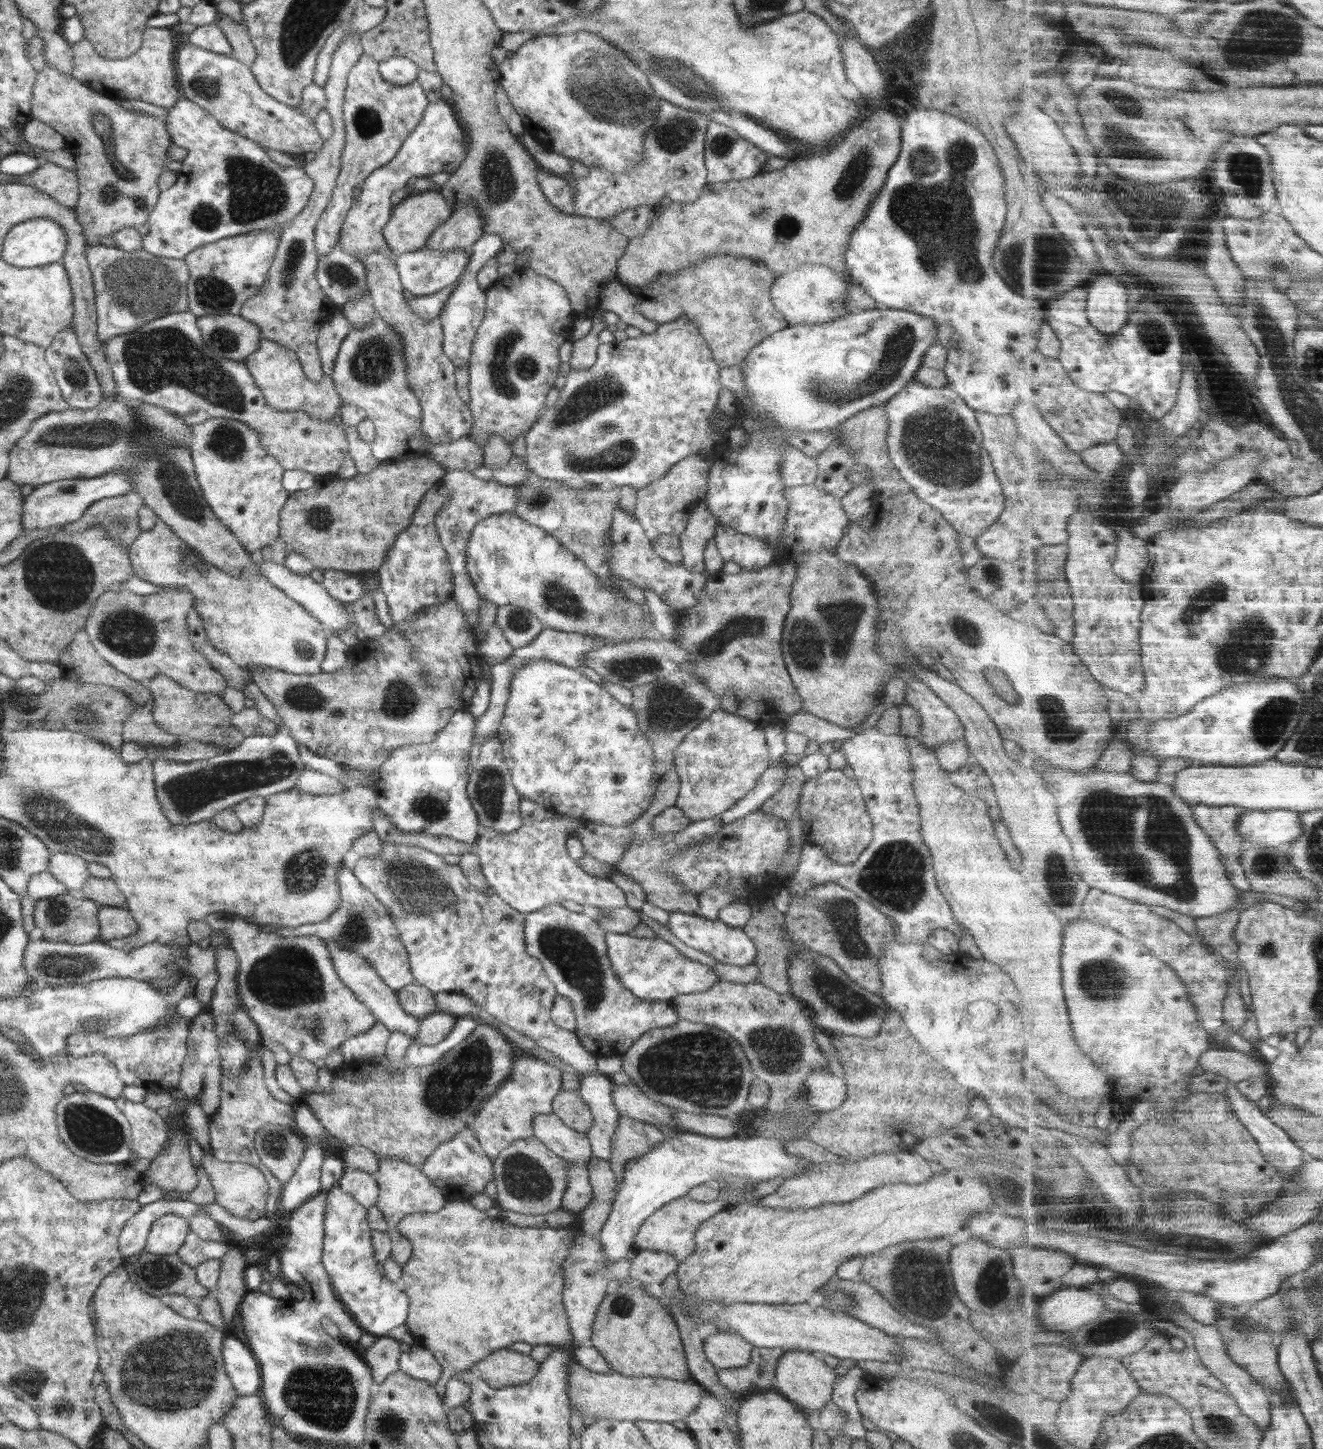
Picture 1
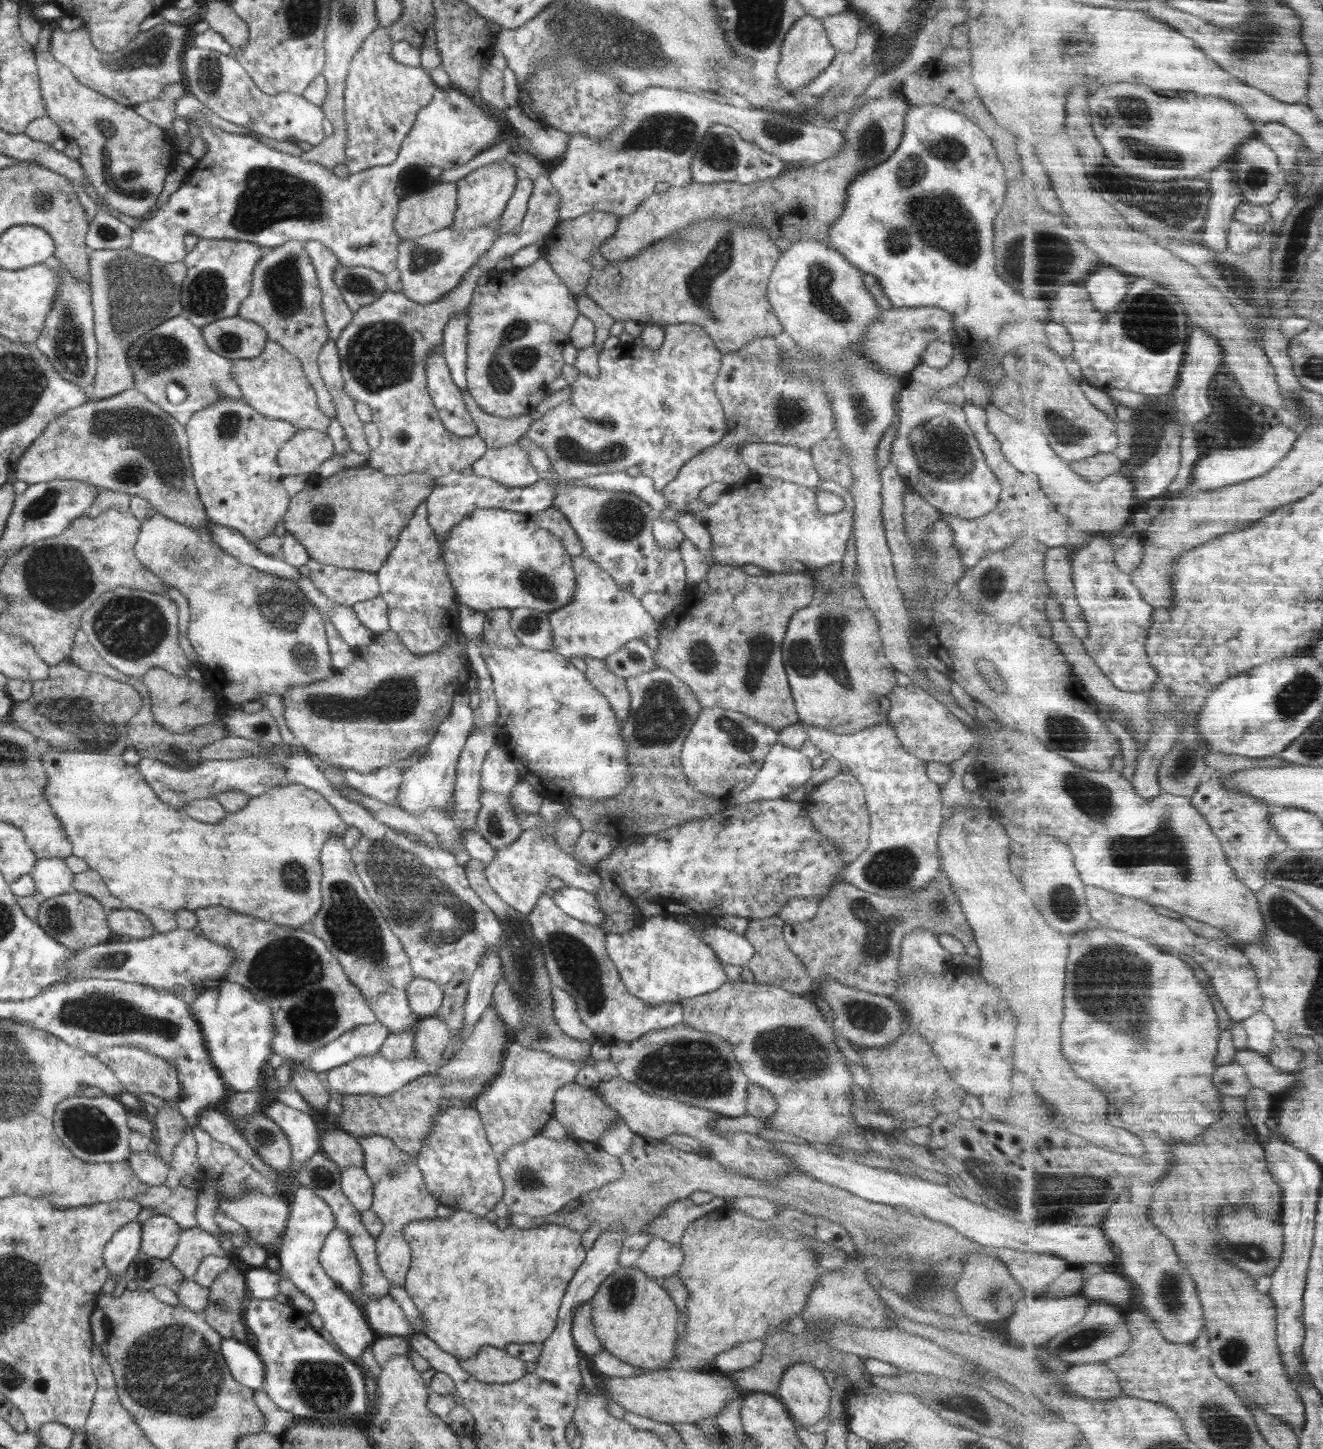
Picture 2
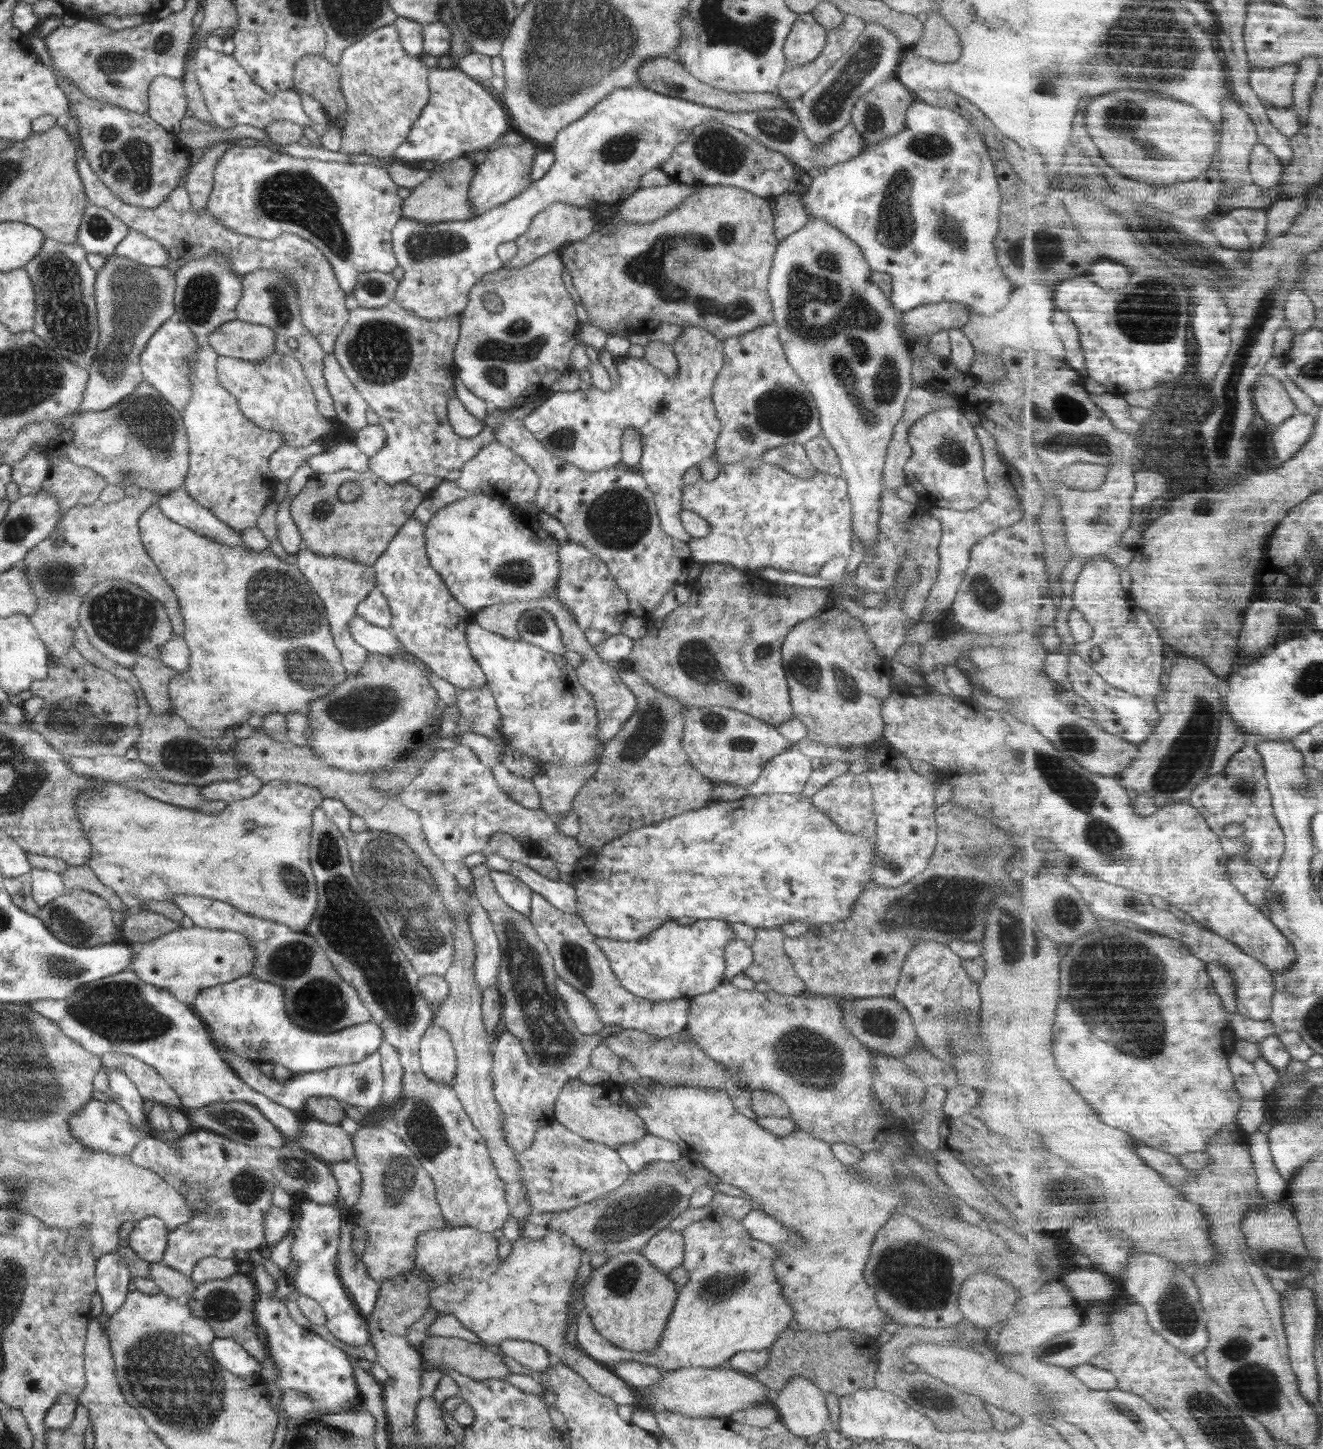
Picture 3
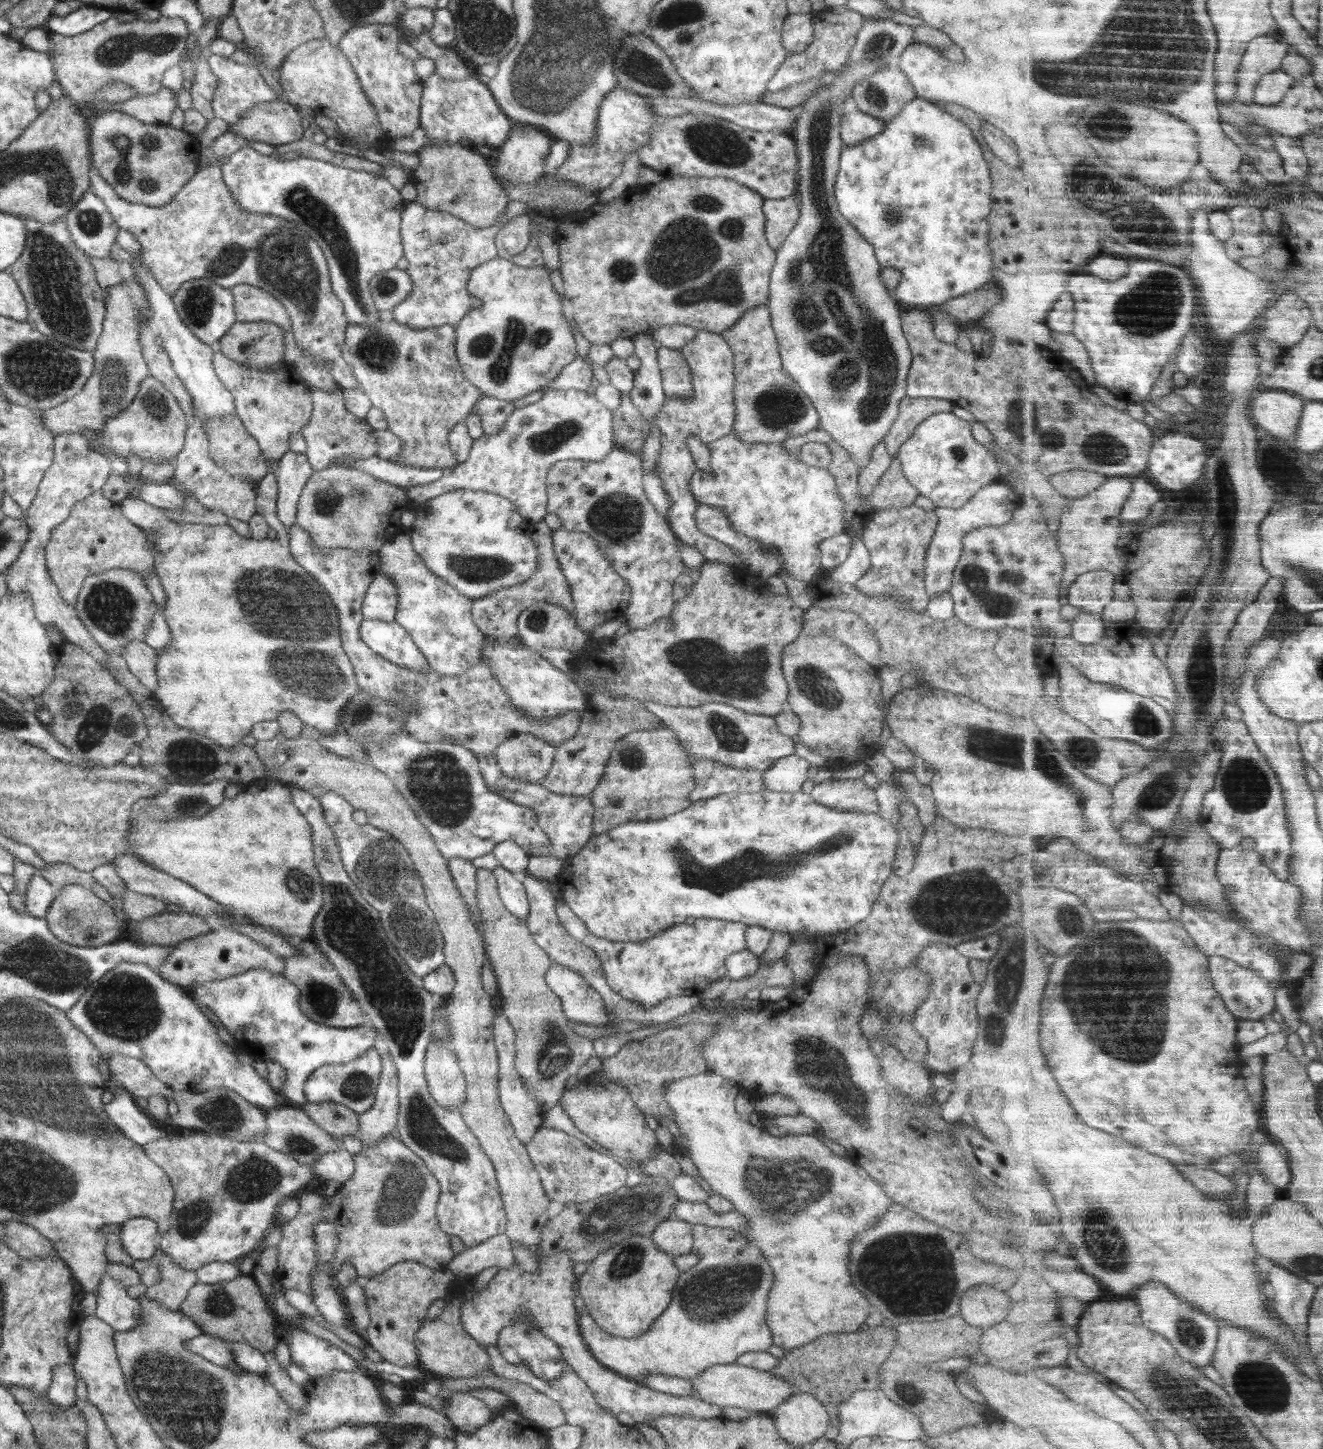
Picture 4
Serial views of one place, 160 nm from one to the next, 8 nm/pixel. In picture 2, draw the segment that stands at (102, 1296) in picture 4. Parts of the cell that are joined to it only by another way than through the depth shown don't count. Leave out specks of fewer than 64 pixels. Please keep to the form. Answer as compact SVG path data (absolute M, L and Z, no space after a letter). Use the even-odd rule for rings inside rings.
M136 1219L125 1224L112 1236L102 1251L109 1277L118 1278L118 1288L123 1287L126 1268L130 1262L136 1260L137 1254L140 1253L140 1228L141 1223Z

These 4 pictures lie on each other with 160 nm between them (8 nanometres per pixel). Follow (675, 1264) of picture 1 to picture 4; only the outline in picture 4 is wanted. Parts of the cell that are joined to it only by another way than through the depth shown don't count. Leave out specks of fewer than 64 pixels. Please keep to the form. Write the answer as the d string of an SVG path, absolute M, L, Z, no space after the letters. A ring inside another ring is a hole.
M678 1218L663 1220L651 1233L654 1245L662 1252L667 1252L672 1258L691 1252L694 1244L692 1223Z

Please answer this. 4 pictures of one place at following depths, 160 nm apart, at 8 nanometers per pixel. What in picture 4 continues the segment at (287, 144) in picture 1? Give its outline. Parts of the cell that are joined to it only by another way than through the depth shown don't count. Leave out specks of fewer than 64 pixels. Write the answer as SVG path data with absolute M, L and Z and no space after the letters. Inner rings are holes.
M211 54L206 57L208 66L212 74L217 78L216 90L214 91L213 101L211 102L216 118L224 120L230 124L236 124L237 120L249 108L262 104L263 102L280 101L277 94L265 81L260 71L256 67L242 65L232 61L229 57Z

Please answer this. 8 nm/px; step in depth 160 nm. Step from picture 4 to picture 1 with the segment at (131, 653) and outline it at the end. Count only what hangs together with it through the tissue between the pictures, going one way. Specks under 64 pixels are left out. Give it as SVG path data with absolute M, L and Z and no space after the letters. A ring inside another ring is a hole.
M162 674L150 679L147 682L147 688L153 697L153 720L160 729L170 735L194 739L230 750L244 740L242 732L238 732L232 726L232 722L230 722L230 712L232 711L222 700L221 695L190 691Z

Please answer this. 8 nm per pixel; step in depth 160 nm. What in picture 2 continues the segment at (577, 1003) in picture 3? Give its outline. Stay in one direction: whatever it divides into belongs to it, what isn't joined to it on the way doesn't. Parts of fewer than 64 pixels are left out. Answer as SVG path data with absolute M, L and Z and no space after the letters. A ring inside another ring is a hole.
M553 986L553 1015L560 1030L570 1038L590 1042L597 1040L597 1036L582 1022L575 1000L569 992Z

